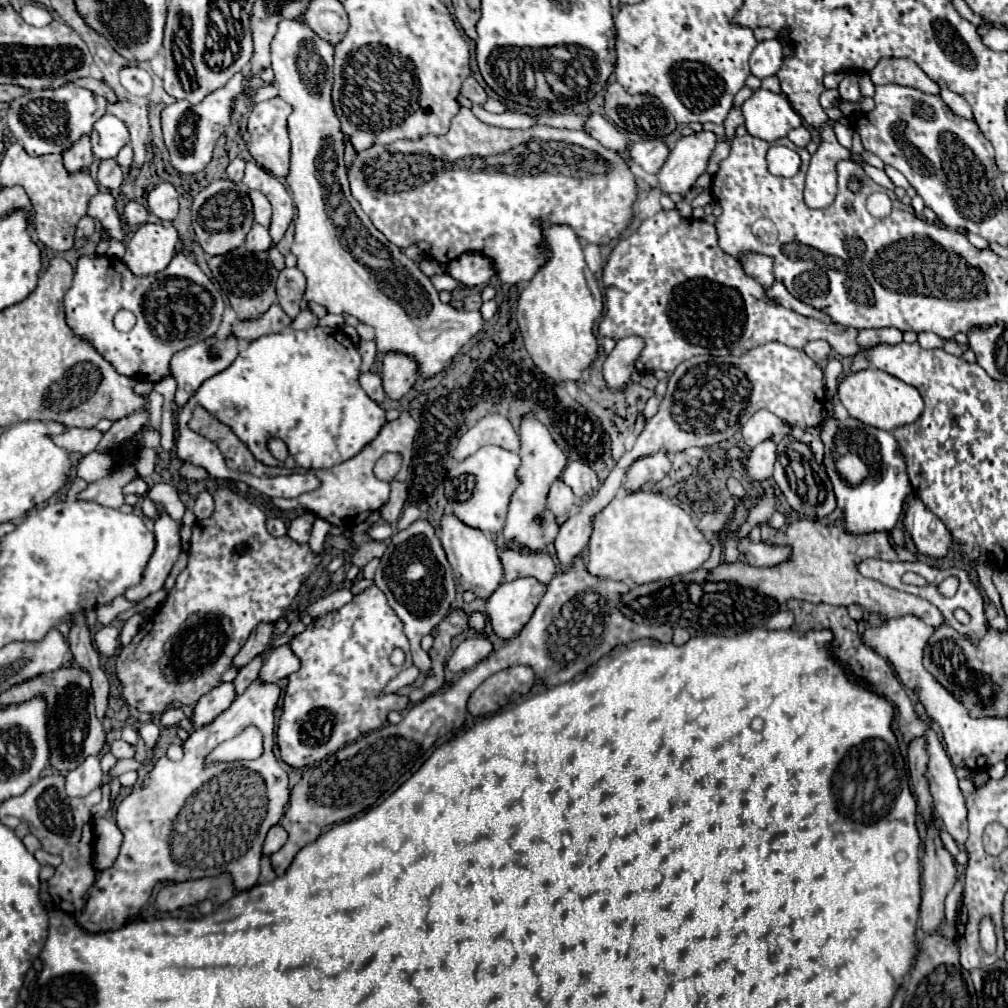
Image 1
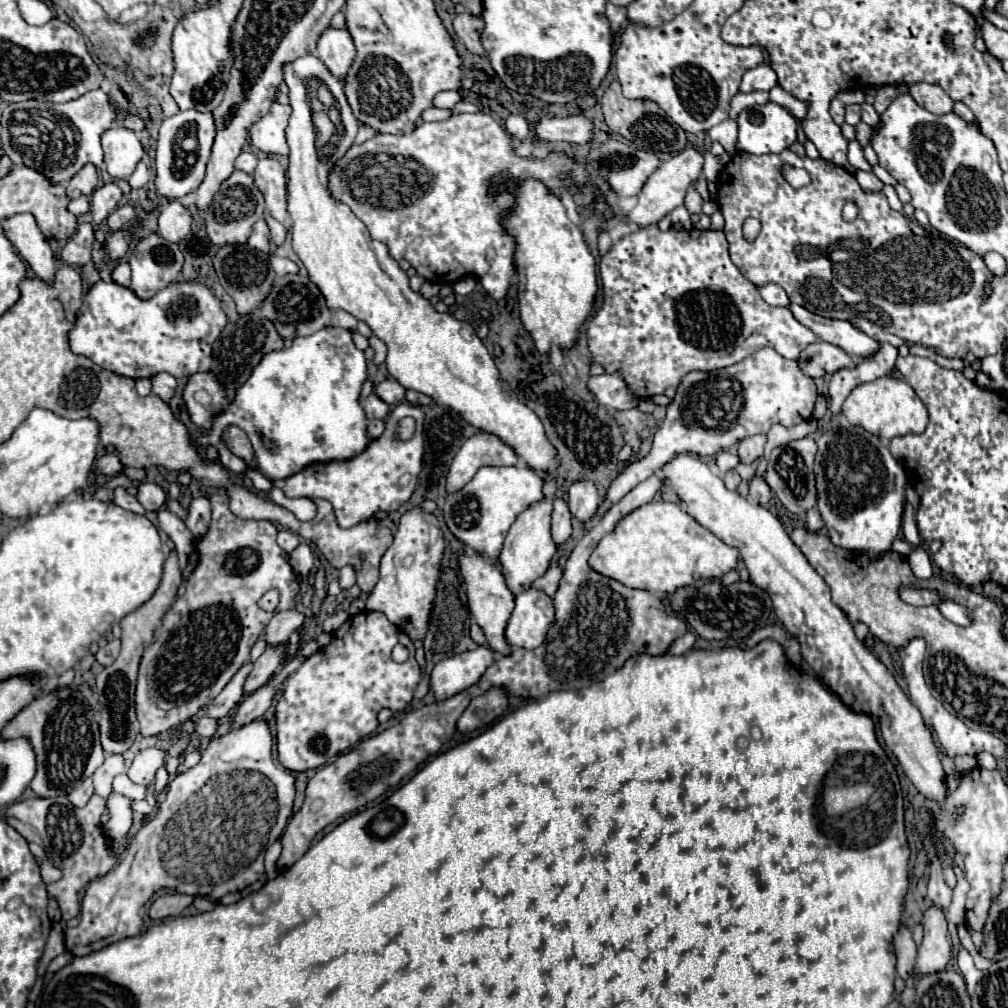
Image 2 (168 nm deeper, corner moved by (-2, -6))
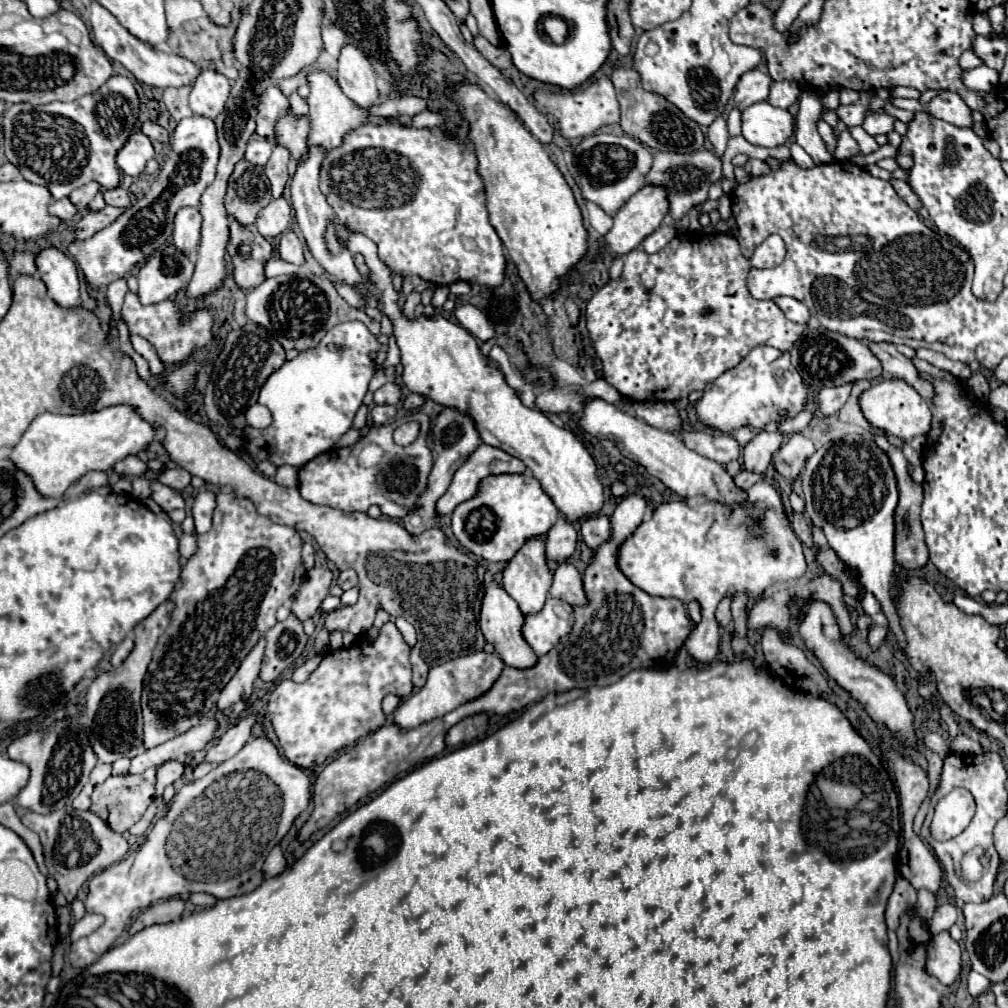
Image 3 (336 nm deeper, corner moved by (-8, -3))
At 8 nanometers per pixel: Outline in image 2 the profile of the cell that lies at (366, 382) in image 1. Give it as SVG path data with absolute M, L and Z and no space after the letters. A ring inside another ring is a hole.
M374 392L368 398L364 398L362 406L364 406L364 412L366 412L368 420L374 420L374 418L382 418L384 420L388 416L388 412L390 412L390 406L384 400L380 400Z

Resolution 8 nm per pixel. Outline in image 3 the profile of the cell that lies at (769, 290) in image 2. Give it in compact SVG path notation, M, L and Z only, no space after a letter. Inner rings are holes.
M780 297L780 299L776 299L776 303L778 303L778 307L784 311L786 319L790 319L790 321L794 321L794 323L808 323L810 313L808 313L808 309L804 307L804 303L800 303L800 301L792 299L792 297Z

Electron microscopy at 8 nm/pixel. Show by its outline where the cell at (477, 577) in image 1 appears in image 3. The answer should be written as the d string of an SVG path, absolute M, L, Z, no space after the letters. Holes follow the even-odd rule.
M488 583L484 603L482 603L482 613L480 613L480 627L488 643L494 645L496 653L508 667L516 669L530 669L536 665L538 655L532 651L532 647L526 643L522 635L522 625L524 625L524 615L516 607L516 601L498 585L498 583Z

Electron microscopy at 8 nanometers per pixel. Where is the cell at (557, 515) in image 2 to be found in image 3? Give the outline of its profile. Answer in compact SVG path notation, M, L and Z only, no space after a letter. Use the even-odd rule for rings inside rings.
M560 517L556 521L556 525L552 527L552 531L548 531L548 535L546 535L548 561L558 561L558 563L568 561L572 557L572 553L576 551L576 543L578 543L576 529L570 523L566 523L564 517Z

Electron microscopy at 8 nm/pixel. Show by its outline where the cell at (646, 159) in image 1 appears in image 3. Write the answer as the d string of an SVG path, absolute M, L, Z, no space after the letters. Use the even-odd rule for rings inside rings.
M596 133L574 147L574 167L582 197L596 203L606 215L614 215L636 191L642 189L644 175L648 173L648 167L652 167L652 153L638 139Z

